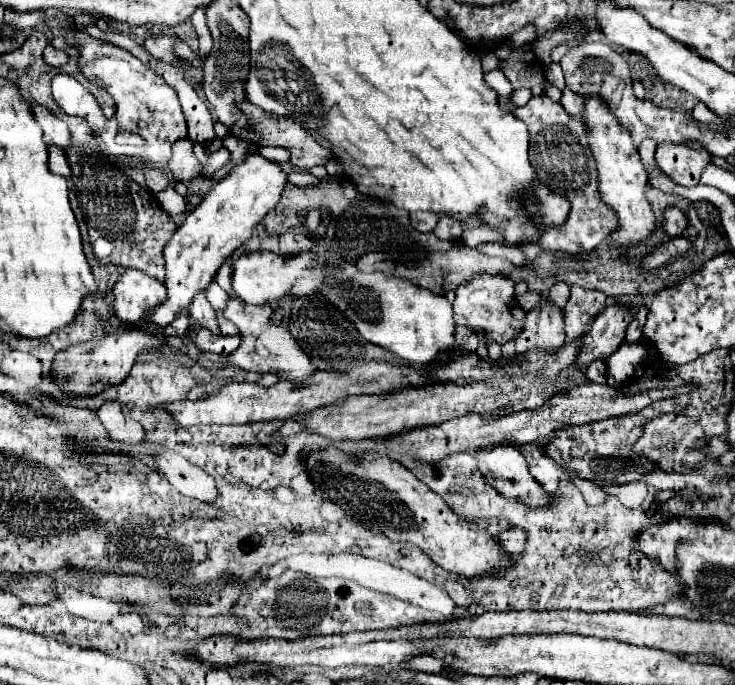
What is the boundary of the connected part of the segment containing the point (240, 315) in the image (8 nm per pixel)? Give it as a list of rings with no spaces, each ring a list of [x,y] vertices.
[[[230,297],[224,307],[224,317],[232,321],[242,337],[240,346],[230,355],[230,361],[242,369],[254,371],[254,373],[278,373],[284,381],[304,381],[308,379],[316,369],[310,365],[308,355],[300,349],[296,339],[290,335],[288,327],[282,323],[272,321],[274,309],[270,305],[248,305],[244,301],[238,301],[236,297]]]

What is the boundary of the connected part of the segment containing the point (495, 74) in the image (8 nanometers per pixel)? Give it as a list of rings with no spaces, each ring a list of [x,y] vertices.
[[[500,69],[484,73],[484,83],[494,89],[498,93],[498,97],[508,97],[512,93],[512,85],[508,83],[508,79],[504,77],[504,73]]]

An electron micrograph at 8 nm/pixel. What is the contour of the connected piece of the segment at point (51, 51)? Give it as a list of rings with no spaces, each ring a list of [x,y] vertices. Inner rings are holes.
[[[49,43],[43,52],[43,58],[45,62],[51,67],[59,67],[64,65],[69,57],[66,52],[62,50],[56,50],[51,43]]]

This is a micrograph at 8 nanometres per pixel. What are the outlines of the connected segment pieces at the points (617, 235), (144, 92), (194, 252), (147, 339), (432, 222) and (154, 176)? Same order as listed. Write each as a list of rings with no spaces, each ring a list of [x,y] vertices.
[[[590,97],[584,109],[584,123],[588,125],[588,141],[590,149],[594,153],[596,165],[598,165],[598,191],[604,203],[612,205],[612,209],[618,213],[618,229],[610,235],[612,241],[628,243],[638,241],[646,237],[654,229],[654,213],[650,209],[650,203],[646,201],[646,169],[640,161],[640,155],[636,151],[636,145],[628,137],[628,131],[620,127],[614,113],[598,99]]]
[[[84,31],[76,35],[74,43],[78,45],[78,51],[80,51],[78,65],[80,65],[82,75],[96,87],[102,87],[106,93],[110,93],[112,99],[116,101],[116,113],[114,117],[108,119],[112,137],[116,137],[122,131],[142,135],[152,145],[152,163],[156,165],[168,163],[172,155],[172,145],[188,137],[186,119],[184,119],[178,93],[174,91],[174,87],[170,87],[162,75],[148,69],[132,53],[120,47],[114,47],[110,43],[92,39]]]
[[[248,151],[244,159],[238,161],[232,171],[224,179],[220,179],[186,215],[184,223],[164,247],[164,285],[168,289],[168,297],[164,305],[150,311],[148,319],[158,325],[170,325],[178,311],[188,311],[194,293],[208,287],[224,259],[232,255],[232,251],[236,251],[240,245],[244,245],[250,239],[252,229],[266,217],[268,211],[276,207],[286,183],[288,173],[282,171],[280,163],[262,157],[258,151]]]
[[[126,329],[112,331],[112,333],[104,335],[104,337],[84,341],[80,345],[68,347],[66,351],[60,351],[56,355],[56,359],[54,359],[52,373],[60,381],[64,381],[64,391],[66,393],[98,395],[100,391],[104,391],[106,385],[116,385],[116,381],[122,381],[124,377],[128,377],[138,353],[152,351],[162,341],[164,341],[164,337],[154,337],[154,335],[144,333],[144,331],[132,331],[132,329],[128,329],[128,331]]]
[[[430,211],[412,213],[410,215],[410,223],[418,231],[432,231],[436,227],[436,223],[438,223],[438,215],[436,213],[430,213]]]
[[[152,167],[144,169],[144,177],[146,177],[146,187],[152,195],[158,195],[168,187],[168,179],[160,169],[152,169]]]

